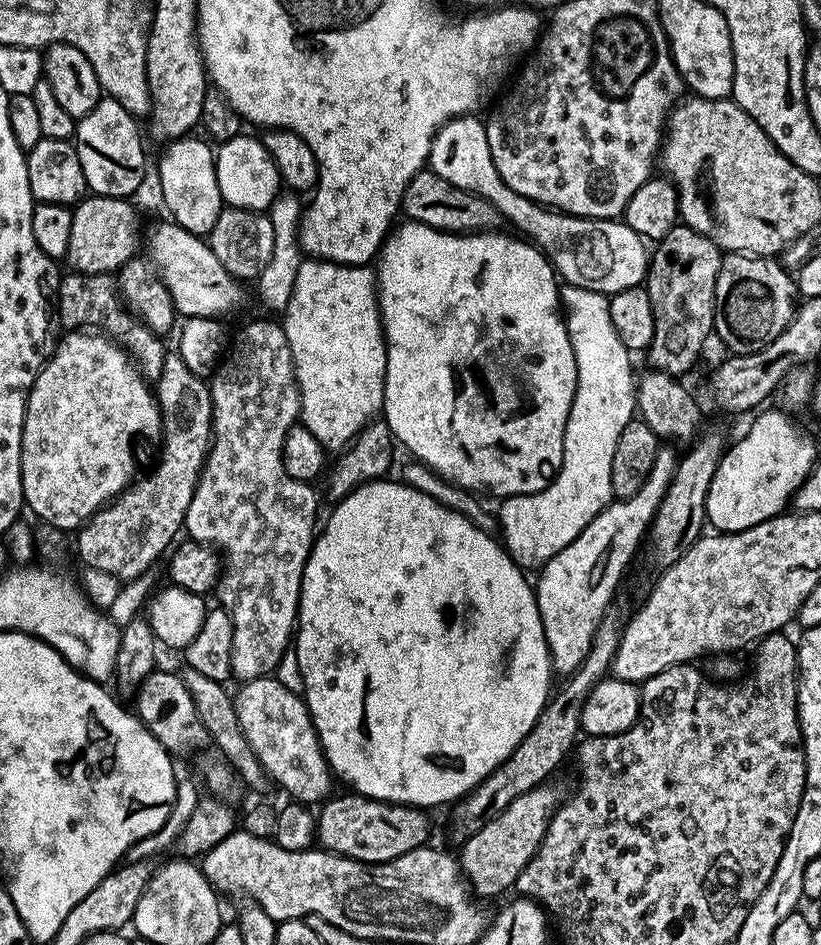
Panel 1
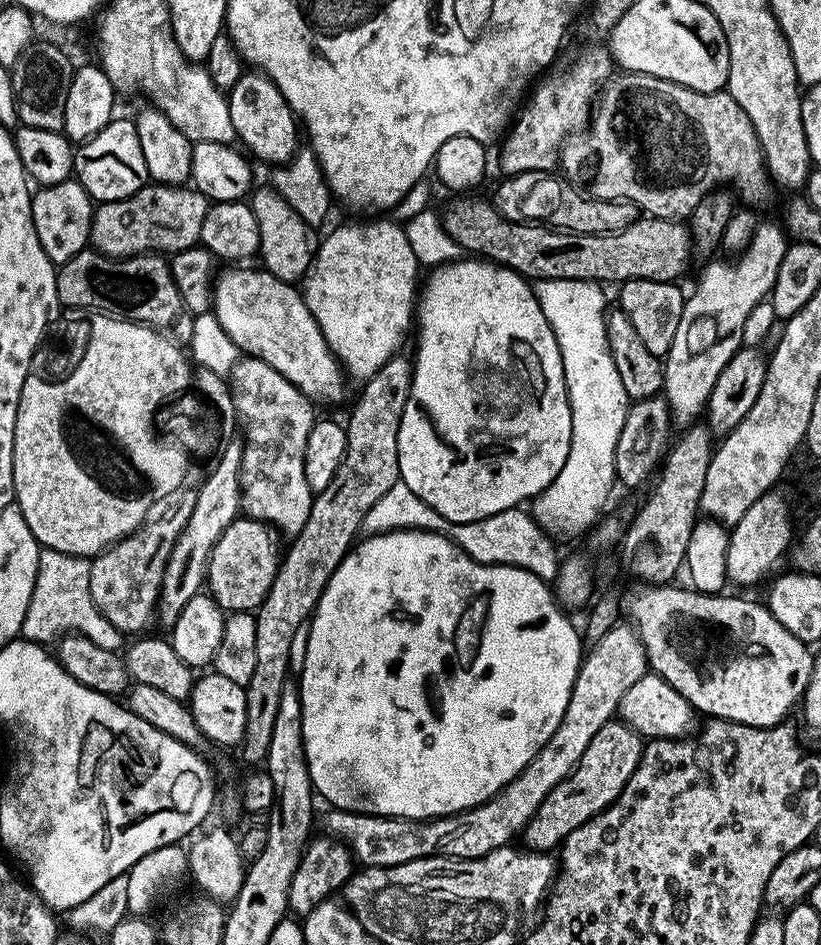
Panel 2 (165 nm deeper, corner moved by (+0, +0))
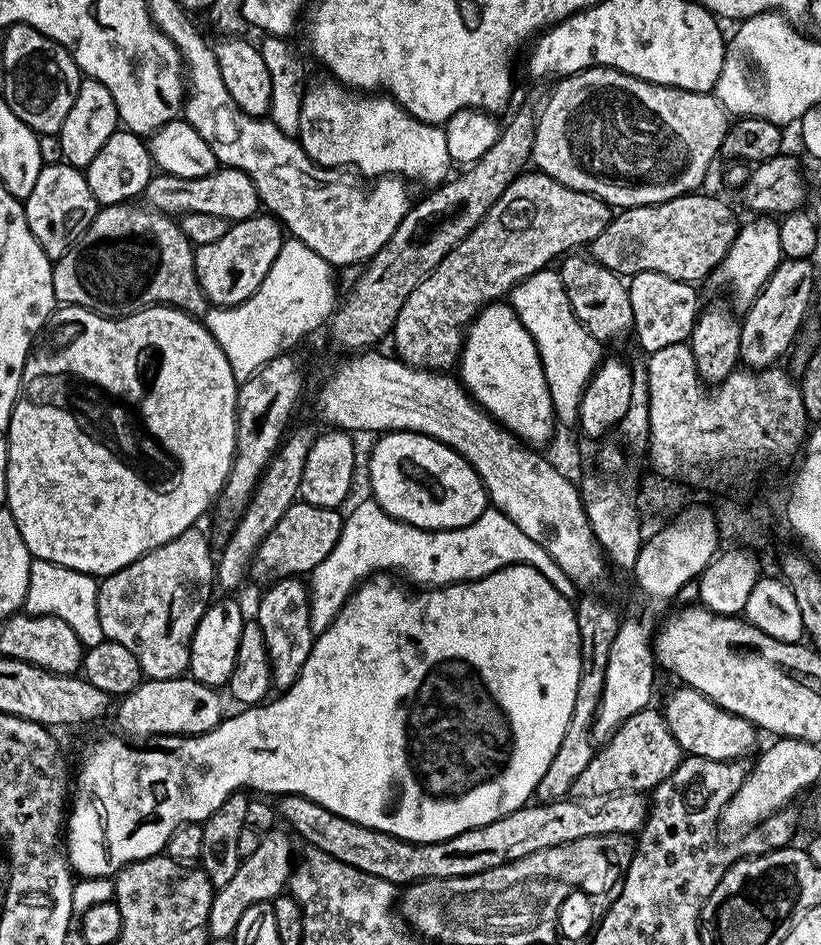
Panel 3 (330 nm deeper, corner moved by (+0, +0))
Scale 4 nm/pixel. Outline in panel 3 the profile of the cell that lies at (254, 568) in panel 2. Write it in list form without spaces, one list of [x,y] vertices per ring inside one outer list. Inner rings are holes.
[[[295,502],[262,540],[252,560],[251,582],[253,580],[254,583],[260,584],[259,586],[267,586],[275,584],[277,580],[300,578],[305,574],[311,574],[314,566],[318,566],[318,562],[322,562],[322,558],[326,558],[326,554],[334,550],[342,534],[343,525],[344,516],[335,508]]]

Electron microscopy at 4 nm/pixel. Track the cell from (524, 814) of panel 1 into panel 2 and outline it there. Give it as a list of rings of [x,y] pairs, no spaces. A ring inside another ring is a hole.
[[[613,718],[598,734],[594,734],[594,742],[586,746],[586,754],[578,762],[578,766],[566,778],[546,794],[542,806],[522,831],[523,847],[541,854],[551,853],[559,849],[564,839],[578,826],[582,826],[590,818],[594,818],[602,810],[609,808],[622,794],[626,782],[630,782],[630,774],[640,761],[644,753],[645,741],[639,732],[635,732],[629,724],[619,718]]]

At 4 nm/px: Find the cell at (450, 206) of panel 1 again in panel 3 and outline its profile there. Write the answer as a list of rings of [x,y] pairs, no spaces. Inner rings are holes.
[[[694,191],[661,204],[623,209],[619,214],[613,215],[606,230],[602,230],[598,238],[594,238],[590,246],[592,259],[606,266],[606,270],[617,272],[621,278],[631,278],[640,272],[657,272],[675,280],[707,281],[722,262],[722,258],[726,258],[736,238],[738,223],[736,224],[736,216],[726,201],[719,200],[716,196],[700,195],[699,191]]]

